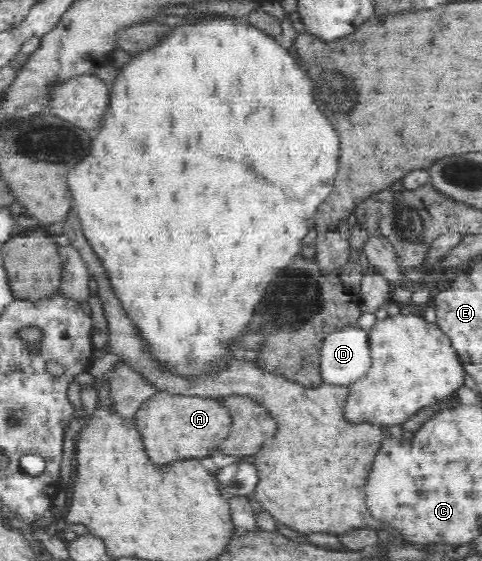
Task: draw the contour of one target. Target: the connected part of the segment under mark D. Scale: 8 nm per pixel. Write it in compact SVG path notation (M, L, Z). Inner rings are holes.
M343 327L330 333L322 343L319 359L323 382L349 386L370 367L368 331L361 327Z

